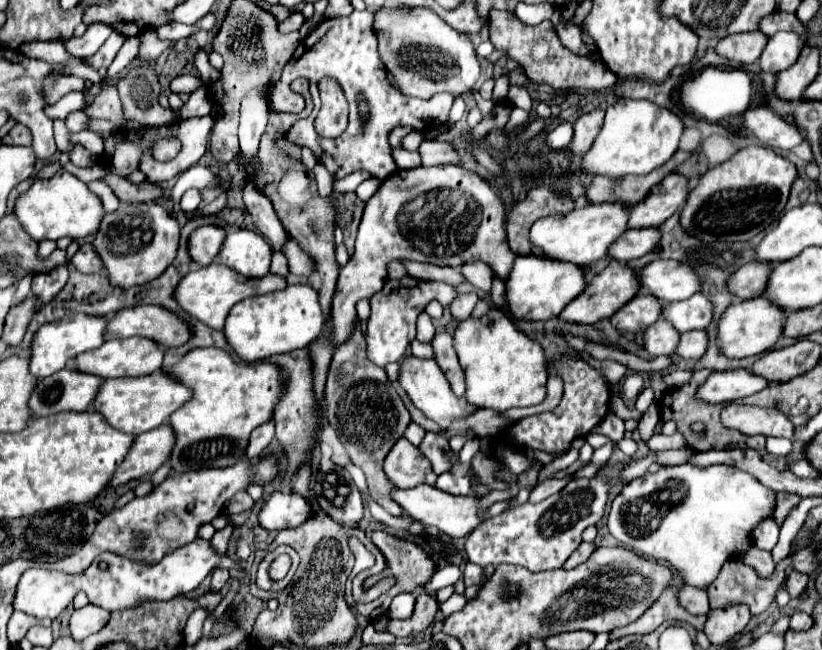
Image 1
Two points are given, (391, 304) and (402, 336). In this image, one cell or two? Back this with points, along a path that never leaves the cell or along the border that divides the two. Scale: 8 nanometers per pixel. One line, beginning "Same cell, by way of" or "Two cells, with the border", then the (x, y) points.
Same cell, by way of (396, 320)

